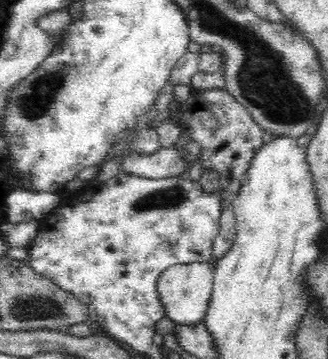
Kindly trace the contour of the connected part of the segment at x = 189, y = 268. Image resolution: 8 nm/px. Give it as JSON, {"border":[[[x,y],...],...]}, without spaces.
{"border":[[[214,262],[175,264],[162,271],[157,280],[157,291],[166,317],[177,325],[203,322],[213,287]]]}

